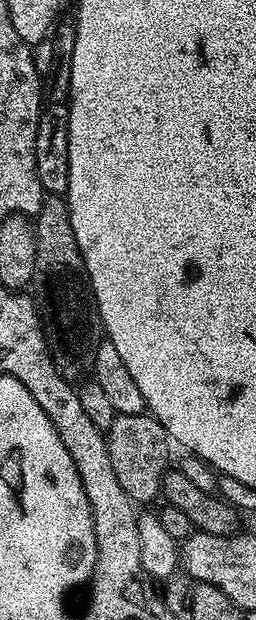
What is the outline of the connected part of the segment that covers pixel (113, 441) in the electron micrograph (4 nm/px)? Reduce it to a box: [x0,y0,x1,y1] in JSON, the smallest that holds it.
[107,414,171,505]

